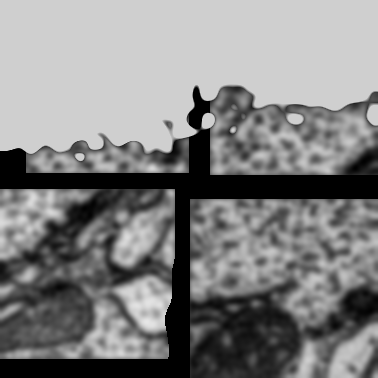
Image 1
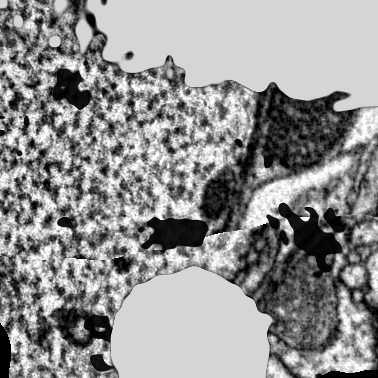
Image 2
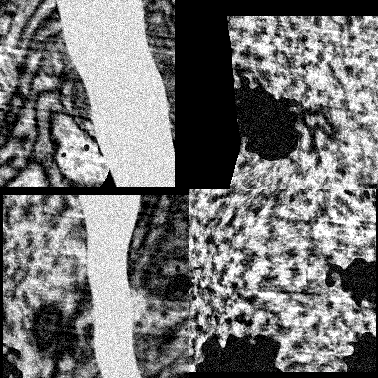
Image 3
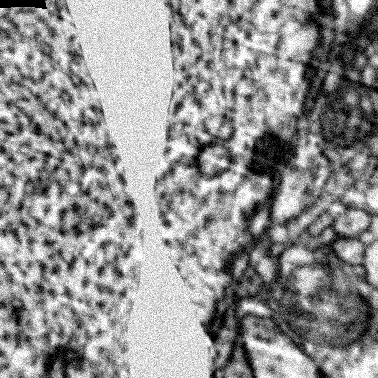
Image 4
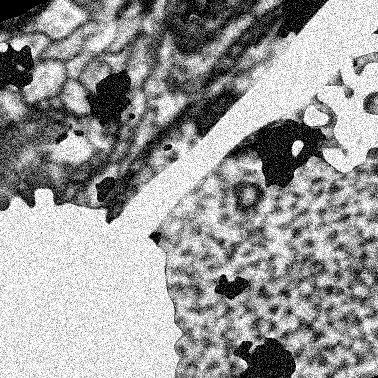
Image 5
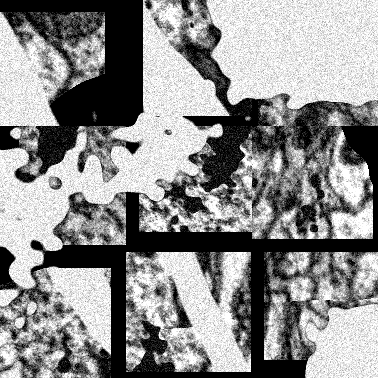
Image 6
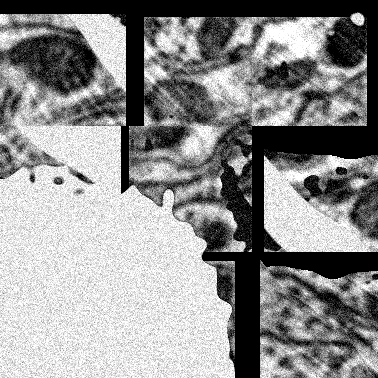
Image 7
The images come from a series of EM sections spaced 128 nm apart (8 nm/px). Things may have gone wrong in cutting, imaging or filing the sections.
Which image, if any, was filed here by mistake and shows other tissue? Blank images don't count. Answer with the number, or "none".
7

